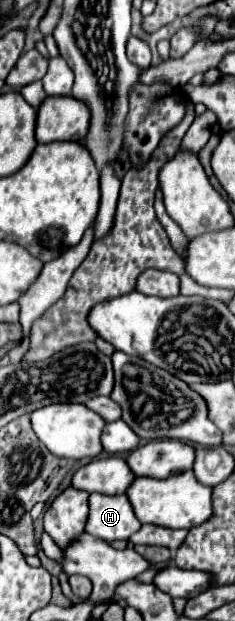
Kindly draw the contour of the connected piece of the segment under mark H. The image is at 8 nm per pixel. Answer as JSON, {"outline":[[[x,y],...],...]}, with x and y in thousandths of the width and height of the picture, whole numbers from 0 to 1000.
{"outline":[[[383,799],[383,834],[366,857],[468,870],[545,870],[579,853],[596,853],[596,837],[570,831],[562,812],[536,799]]]}

